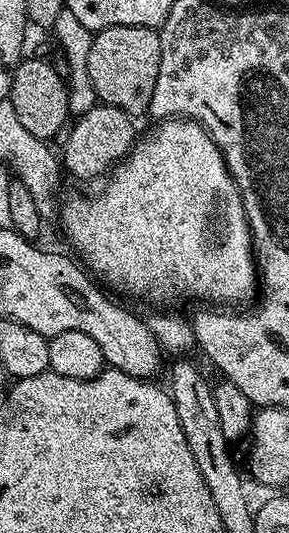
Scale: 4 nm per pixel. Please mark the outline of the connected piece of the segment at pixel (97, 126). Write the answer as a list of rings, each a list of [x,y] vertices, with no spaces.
[[[98,104],[90,108],[90,112],[79,115],[67,131],[69,134],[64,142],[64,154],[62,152],[63,169],[68,174],[72,173],[80,182],[88,182],[91,178],[103,179],[116,163],[129,154],[137,141],[138,133],[136,134],[136,126],[132,122],[135,122],[133,115],[122,108],[103,104]]]

